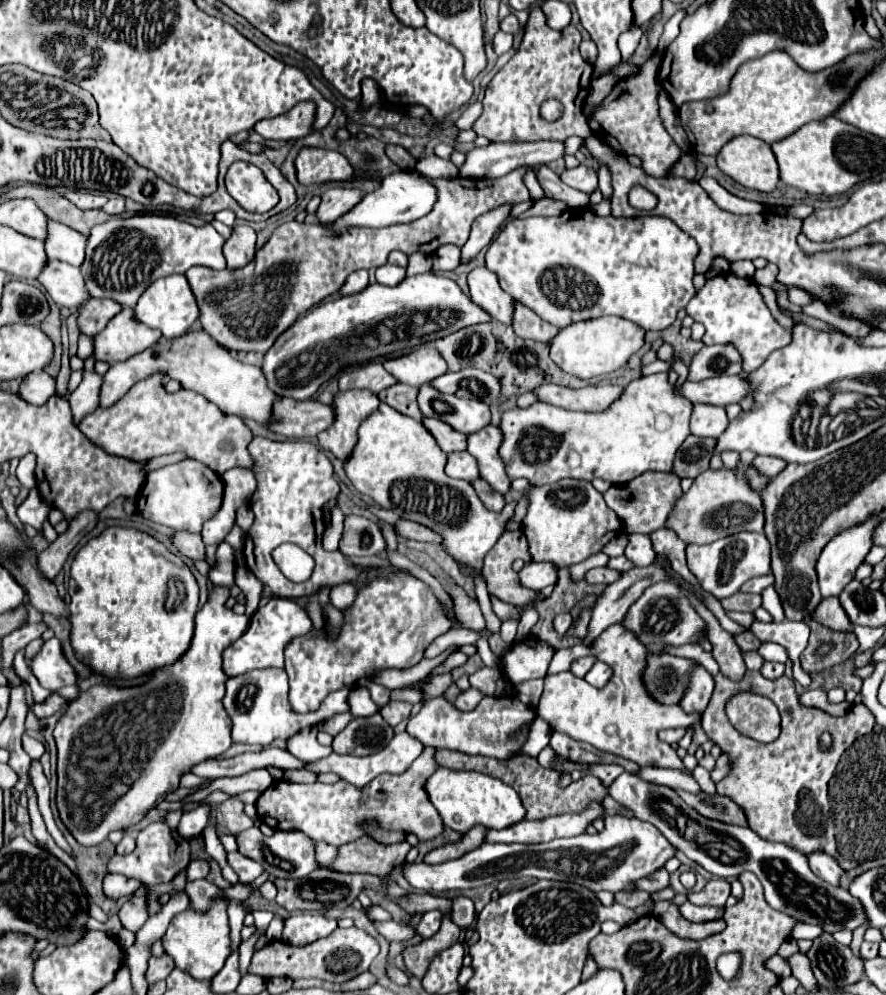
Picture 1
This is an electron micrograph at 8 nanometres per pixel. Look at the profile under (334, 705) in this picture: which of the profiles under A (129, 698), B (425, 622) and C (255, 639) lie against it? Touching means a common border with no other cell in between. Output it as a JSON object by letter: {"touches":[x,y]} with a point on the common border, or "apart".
{"A":{"touches":[226,712]},"B":{"touches":[310,711]},"C":{"touches":[256,669]}}

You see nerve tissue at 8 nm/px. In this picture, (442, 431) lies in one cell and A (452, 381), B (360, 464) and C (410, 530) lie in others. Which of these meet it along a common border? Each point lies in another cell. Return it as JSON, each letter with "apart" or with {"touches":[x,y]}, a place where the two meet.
{"A":"apart","B":{"touches":[433,437]},"C":"apart"}

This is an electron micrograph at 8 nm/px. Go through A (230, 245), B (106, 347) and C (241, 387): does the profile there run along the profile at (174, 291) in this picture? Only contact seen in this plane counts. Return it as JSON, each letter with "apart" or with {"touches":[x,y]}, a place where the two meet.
{"A":"apart","B":{"touches":[146,324]},"C":{"touches":[177,336]}}

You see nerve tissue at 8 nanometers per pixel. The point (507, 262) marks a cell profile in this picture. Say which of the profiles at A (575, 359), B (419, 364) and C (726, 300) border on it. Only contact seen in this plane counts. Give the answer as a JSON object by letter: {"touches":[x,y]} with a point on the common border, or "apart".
{"A":{"touches":[608,315]},"B":"apart","C":{"touches":[689,300]}}

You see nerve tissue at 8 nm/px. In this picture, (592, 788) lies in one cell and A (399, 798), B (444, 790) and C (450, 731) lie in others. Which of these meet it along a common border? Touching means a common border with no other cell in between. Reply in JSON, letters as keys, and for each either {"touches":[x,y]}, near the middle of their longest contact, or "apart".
{"A":{"touches":[435,758]},"B":{"touches":[492,776]},"C":{"touches":[477,755]}}

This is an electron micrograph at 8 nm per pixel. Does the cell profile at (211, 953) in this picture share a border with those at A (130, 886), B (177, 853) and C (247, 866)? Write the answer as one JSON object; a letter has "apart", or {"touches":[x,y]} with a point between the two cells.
{"A":"apart","B":"apart","C":"apart"}

